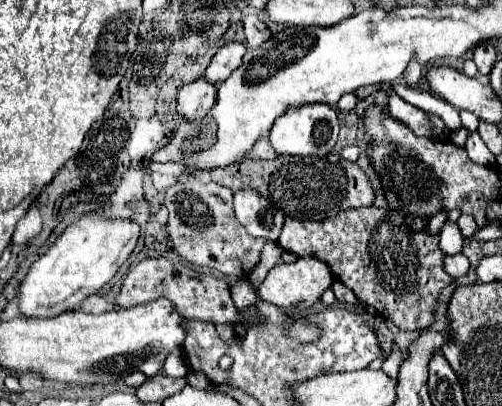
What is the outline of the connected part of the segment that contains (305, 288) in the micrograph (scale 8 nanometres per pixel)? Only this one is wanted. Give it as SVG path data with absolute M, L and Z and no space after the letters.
M302 256L302 258L298 258L298 260L292 262L292 264L284 264L284 262L282 262L282 264L274 266L274 268L268 272L266 280L258 286L258 296L260 296L262 300L266 300L266 302L278 306L278 308L298 306L298 304L302 304L302 302L306 302L306 308L310 308L310 306L314 306L314 304L320 300L320 296L332 286L332 282L334 282L334 276L332 276L330 268L326 266L326 262L322 262L322 260L314 258L314 256Z

